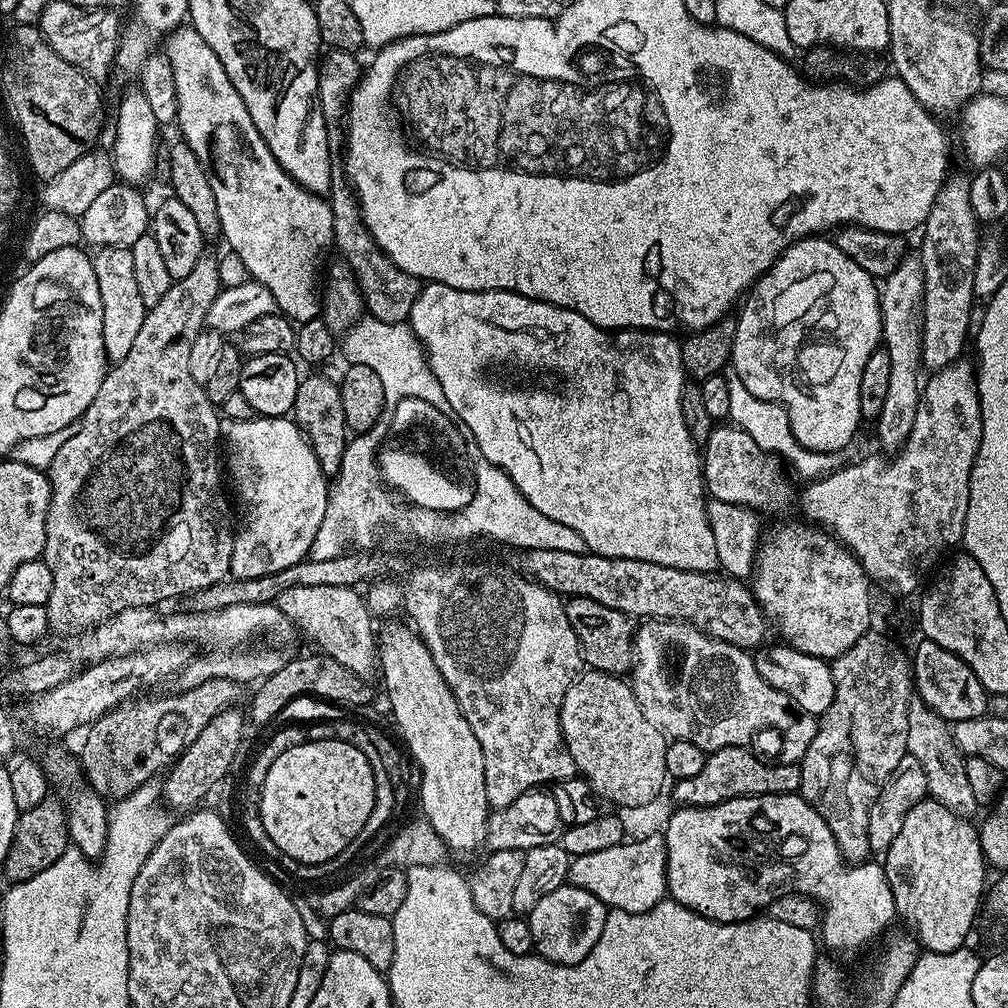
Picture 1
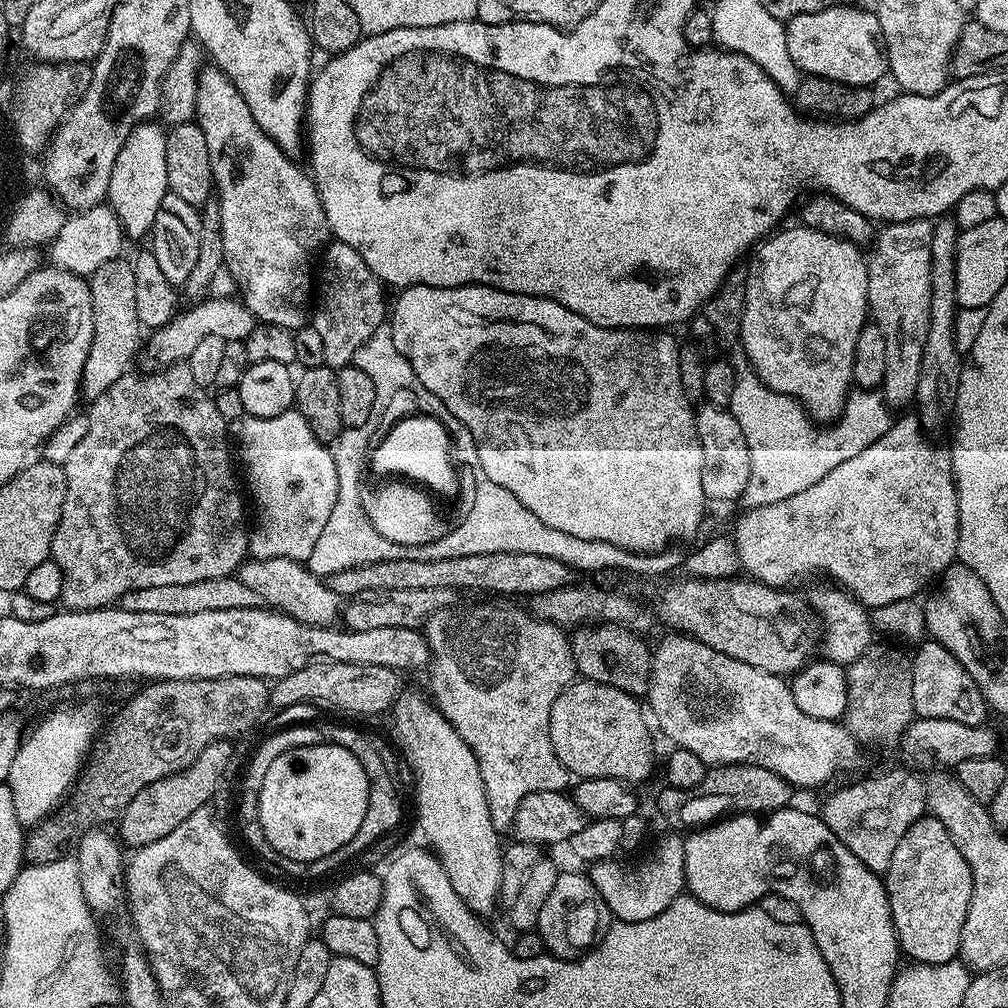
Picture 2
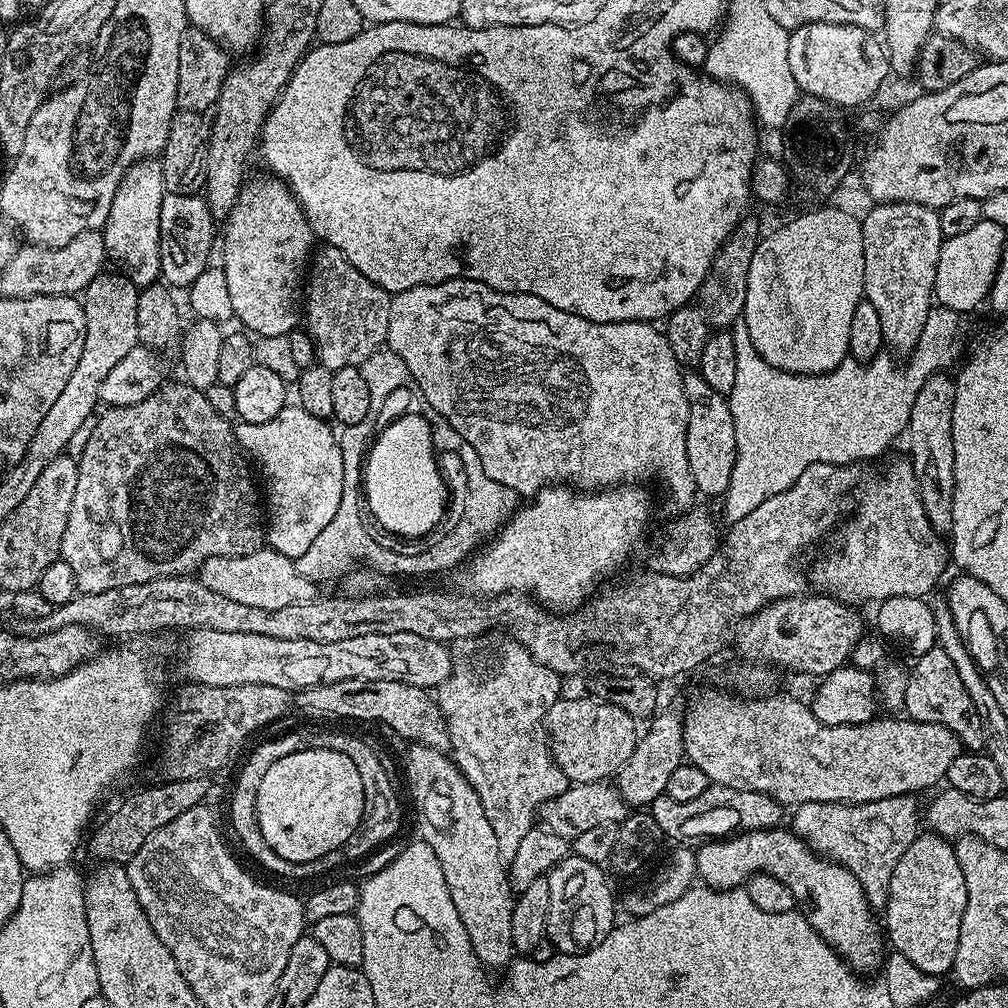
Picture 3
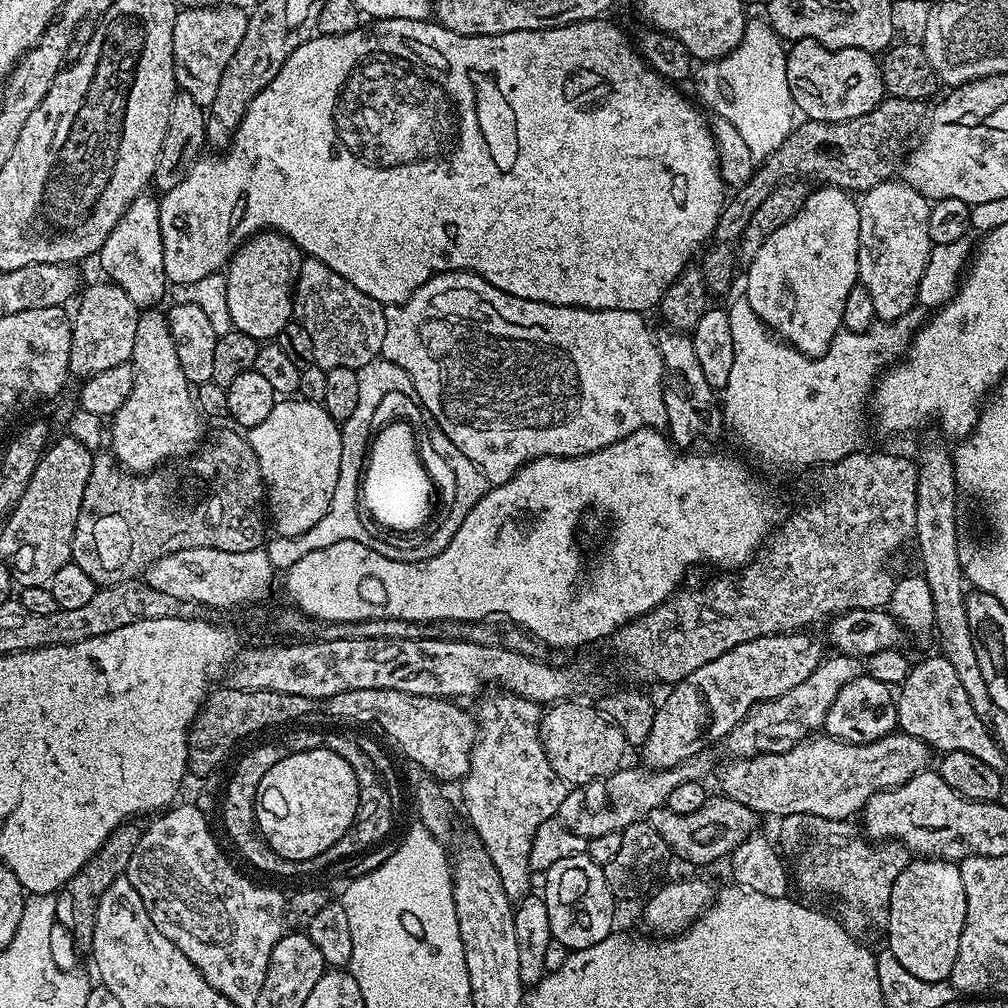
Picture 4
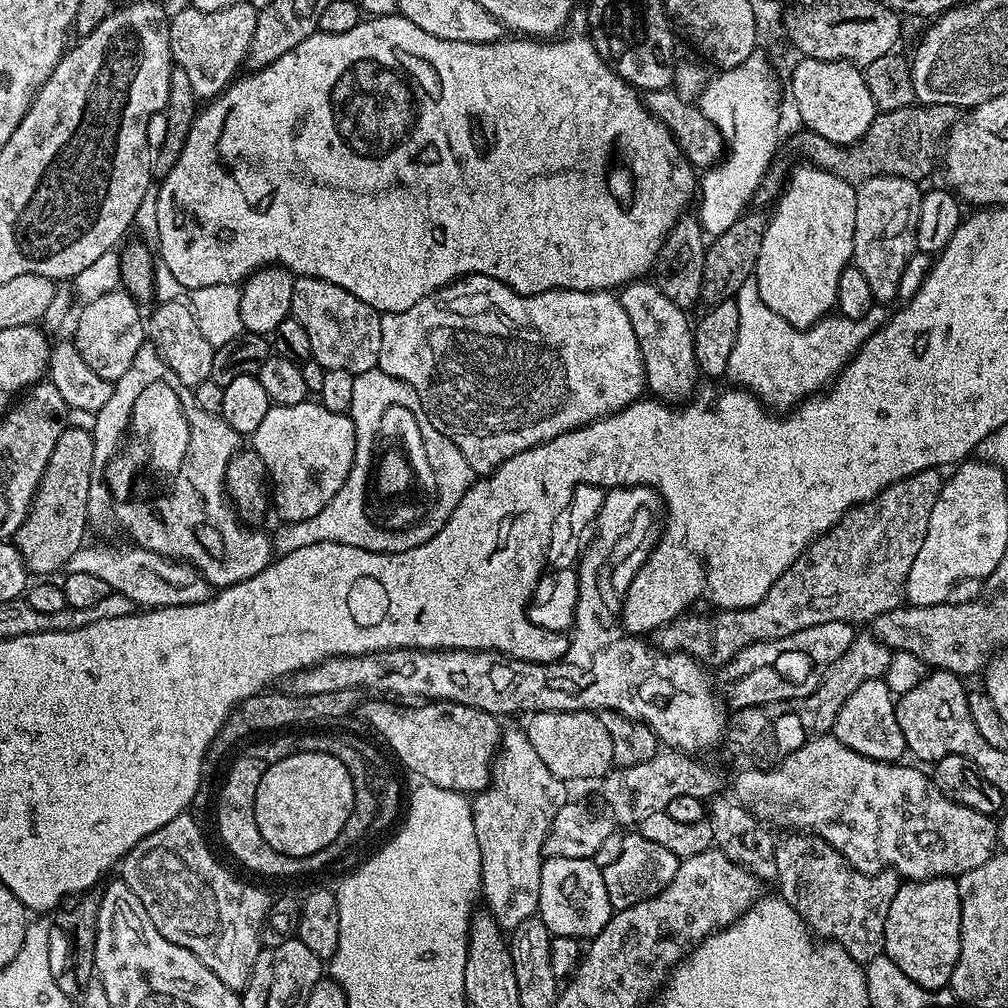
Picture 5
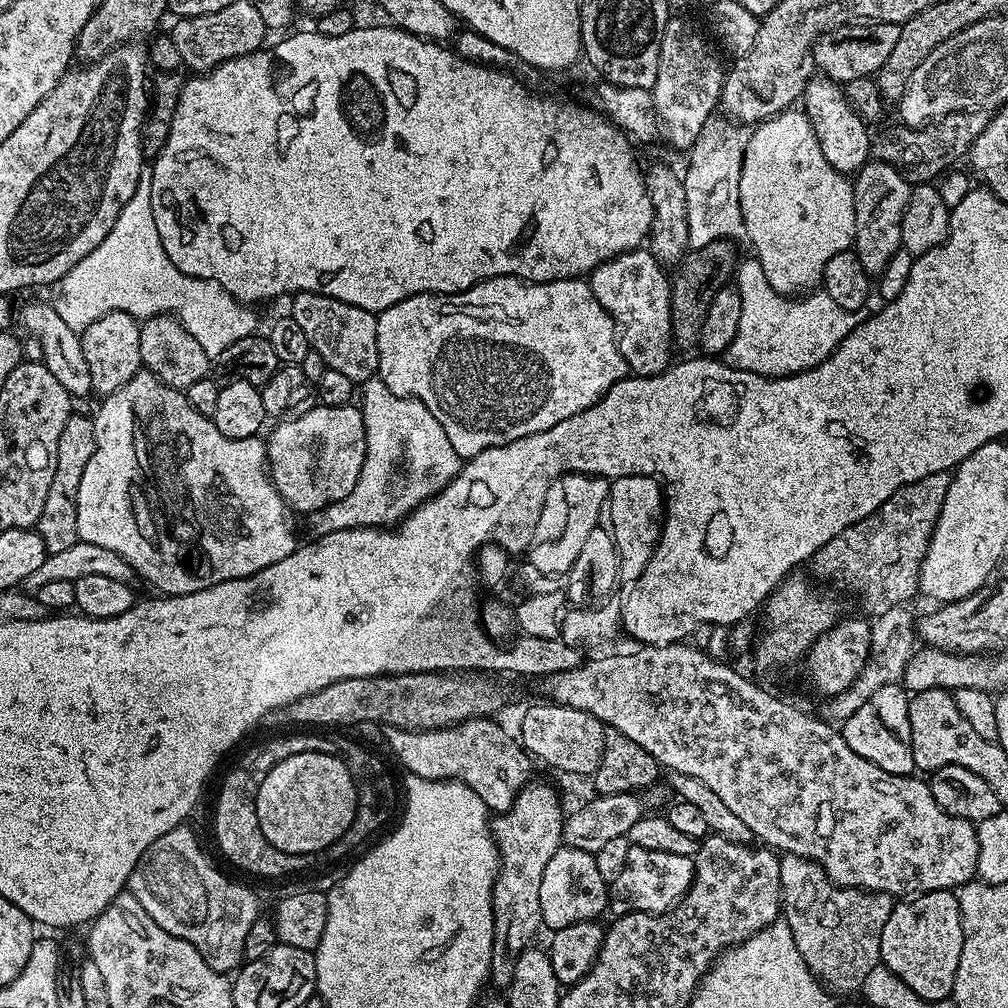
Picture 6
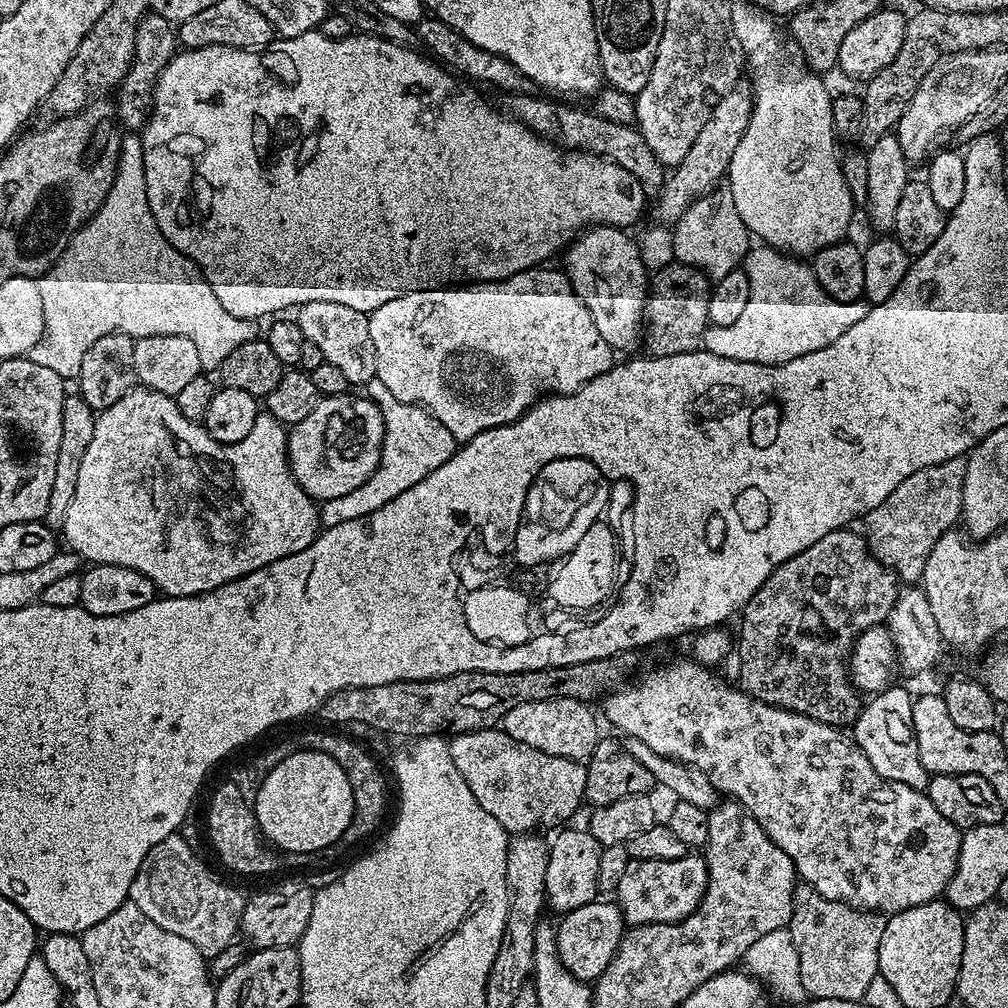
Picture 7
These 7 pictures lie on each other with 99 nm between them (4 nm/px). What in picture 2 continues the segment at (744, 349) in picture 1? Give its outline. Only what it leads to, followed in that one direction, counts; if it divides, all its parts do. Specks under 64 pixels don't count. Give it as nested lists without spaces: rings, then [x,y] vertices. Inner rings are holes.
[[[805,226],[797,227],[781,227],[779,231],[769,235],[755,249],[754,255],[751,257],[751,260],[753,259],[752,264],[747,265],[746,314],[742,314],[742,330],[740,331],[739,343],[742,345],[742,351],[748,355],[748,362],[752,365],[752,371],[755,372],[763,384],[770,386],[770,390],[778,390],[778,394],[786,394],[787,396],[793,396],[795,400],[799,400],[804,405],[804,411],[813,420],[834,422],[844,411],[844,404],[847,402],[850,389],[853,387],[854,348],[858,346],[858,336],[862,334],[865,323],[870,316],[868,311],[868,262],[862,248],[852,240],[844,239],[841,236],[831,236],[828,233],[820,233],[816,229]]]

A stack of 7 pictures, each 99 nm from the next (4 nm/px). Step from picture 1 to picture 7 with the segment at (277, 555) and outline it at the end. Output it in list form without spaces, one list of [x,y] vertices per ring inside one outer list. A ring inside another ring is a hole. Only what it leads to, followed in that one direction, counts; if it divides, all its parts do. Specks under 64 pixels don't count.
[[[345,394],[342,396],[325,396],[318,402],[318,406],[314,406],[314,411],[302,418],[302,422],[291,425],[288,432],[288,465],[292,467],[294,478],[298,482],[298,486],[302,486],[302,490],[306,490],[306,494],[310,494],[313,500],[323,502],[325,500],[333,500],[334,498],[342,498],[342,494],[350,494],[350,490],[358,490],[358,486],[362,486],[362,482],[366,482],[374,474],[374,470],[380,465],[380,455],[384,449],[384,419],[380,413],[380,408],[369,400],[367,395],[352,396],[353,394]]]

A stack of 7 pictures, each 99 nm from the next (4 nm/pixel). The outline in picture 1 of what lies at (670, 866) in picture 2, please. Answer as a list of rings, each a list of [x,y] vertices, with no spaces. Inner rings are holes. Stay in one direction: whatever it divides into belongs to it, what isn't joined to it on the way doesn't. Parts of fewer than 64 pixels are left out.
[[[663,835],[648,836],[637,844],[625,842],[618,846],[610,846],[607,850],[597,850],[595,854],[582,854],[571,857],[568,866],[567,883],[575,888],[584,888],[594,898],[598,898],[609,909],[617,908],[621,912],[645,912],[652,909],[655,904],[665,899],[668,891],[666,882],[666,850],[664,849]]]

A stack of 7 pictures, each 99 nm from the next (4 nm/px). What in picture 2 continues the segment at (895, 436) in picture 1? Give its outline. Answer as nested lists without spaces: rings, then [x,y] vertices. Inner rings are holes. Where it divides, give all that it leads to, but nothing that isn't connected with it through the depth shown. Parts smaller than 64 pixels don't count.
[[[907,220],[884,224],[875,233],[868,262],[868,311],[871,319],[886,338],[886,378],[882,395],[889,409],[911,405],[918,390],[918,374],[922,370],[922,350],[926,346],[926,334],[930,330],[930,300],[932,294],[932,220]]]

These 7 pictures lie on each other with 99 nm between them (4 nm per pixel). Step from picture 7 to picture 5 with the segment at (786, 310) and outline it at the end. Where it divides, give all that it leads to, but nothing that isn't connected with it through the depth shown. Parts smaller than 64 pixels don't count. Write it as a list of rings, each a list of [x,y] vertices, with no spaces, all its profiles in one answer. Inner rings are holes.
[[[752,278],[742,282],[734,299],[738,306],[738,338],[734,338],[727,379],[758,397],[761,404],[776,410],[791,409],[827,388],[861,346],[884,327],[890,315],[889,309],[884,309],[887,307],[874,306],[860,320],[829,314],[811,328],[795,328],[762,302],[762,294],[758,294]]]

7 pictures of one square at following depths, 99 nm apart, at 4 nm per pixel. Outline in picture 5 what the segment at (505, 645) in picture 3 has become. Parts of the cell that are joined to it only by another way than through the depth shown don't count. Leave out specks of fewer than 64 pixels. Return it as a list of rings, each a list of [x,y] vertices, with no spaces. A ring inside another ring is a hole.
[[[523,727],[503,729],[500,747],[496,750],[496,758],[492,761],[492,776],[481,792],[475,793],[472,800],[472,821],[474,834],[478,838],[480,851],[480,886],[482,900],[486,910],[498,922],[501,930],[511,930],[537,915],[540,906],[540,883],[542,882],[542,866],[546,859],[544,843],[550,830],[551,822],[544,820],[558,810],[569,799],[565,781],[559,780],[550,770],[546,770],[546,762],[538,758],[534,746],[530,746],[527,731]]]

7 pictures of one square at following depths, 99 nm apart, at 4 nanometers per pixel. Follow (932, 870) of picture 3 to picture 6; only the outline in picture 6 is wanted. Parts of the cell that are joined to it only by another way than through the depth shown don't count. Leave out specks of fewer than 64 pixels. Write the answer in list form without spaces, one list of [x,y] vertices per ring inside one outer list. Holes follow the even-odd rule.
[[[952,890],[922,892],[893,903],[890,918],[882,926],[880,958],[918,997],[933,1002],[951,997],[963,941],[959,895]]]

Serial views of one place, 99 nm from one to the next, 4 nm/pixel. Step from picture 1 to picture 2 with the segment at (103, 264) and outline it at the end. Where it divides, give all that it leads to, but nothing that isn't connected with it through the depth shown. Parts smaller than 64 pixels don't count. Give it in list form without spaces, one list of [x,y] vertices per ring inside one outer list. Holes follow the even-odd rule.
[[[124,258],[106,262],[106,266],[98,266],[90,277],[88,285],[92,309],[94,310],[94,334],[90,344],[90,354],[86,358],[86,366],[82,370],[80,391],[85,401],[97,400],[118,378],[129,375],[132,359],[137,359],[142,348],[142,326],[138,322],[134,291],[134,270],[131,263]]]

